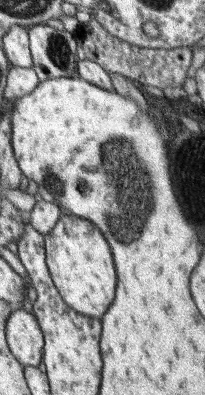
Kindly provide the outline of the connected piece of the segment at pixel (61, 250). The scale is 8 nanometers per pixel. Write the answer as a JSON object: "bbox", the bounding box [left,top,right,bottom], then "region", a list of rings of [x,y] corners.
{"bbox":[44,212,118,318],"region":[[[65,212],[55,227],[44,236],[44,244],[48,270],[67,306],[87,317],[101,318],[110,309],[118,285],[112,249],[102,230],[88,219]]]}

